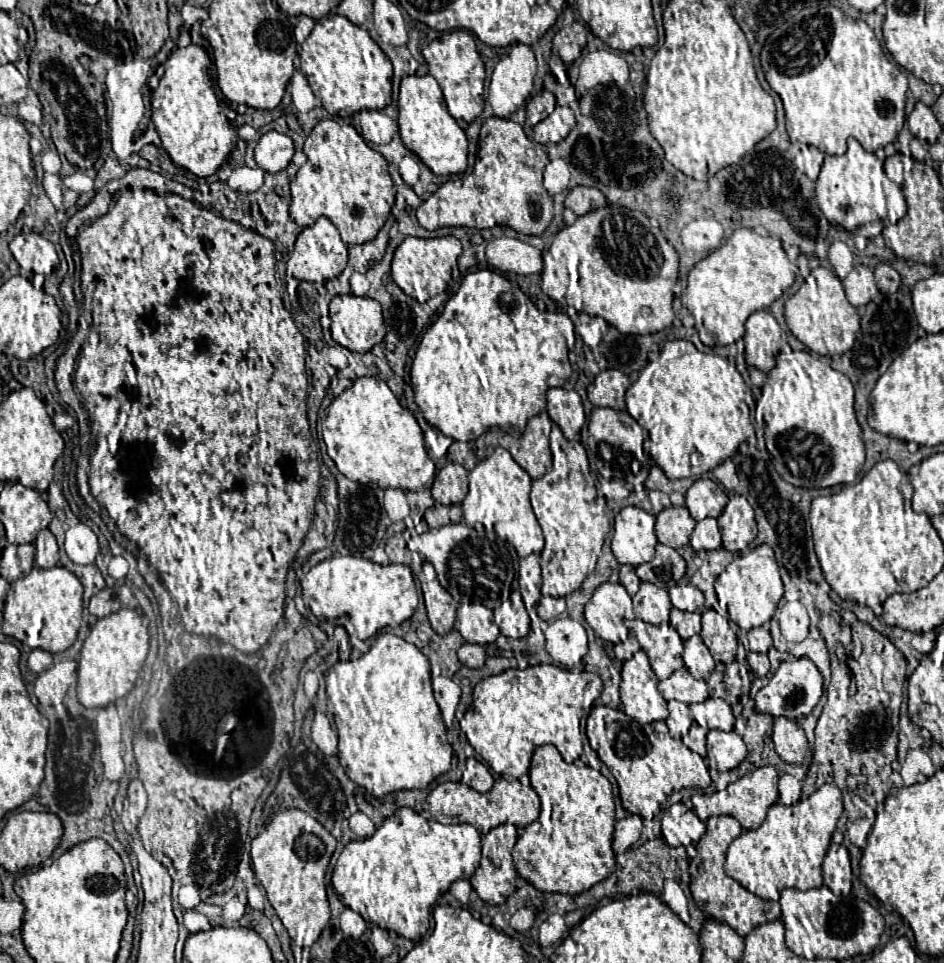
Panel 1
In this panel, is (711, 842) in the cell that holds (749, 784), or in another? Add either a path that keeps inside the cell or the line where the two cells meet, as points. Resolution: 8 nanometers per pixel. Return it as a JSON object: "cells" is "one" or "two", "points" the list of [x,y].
{"cells":"two","points":[[706,823],[709,818],[715,816],[733,816],[733,818],[736,818],[739,821],[739,824],[741,824],[741,826],[744,829]]}

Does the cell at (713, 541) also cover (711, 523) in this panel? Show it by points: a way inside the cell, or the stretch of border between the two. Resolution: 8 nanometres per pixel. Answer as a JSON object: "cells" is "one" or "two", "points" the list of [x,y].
{"cells":"one","points":[[708,541]]}

